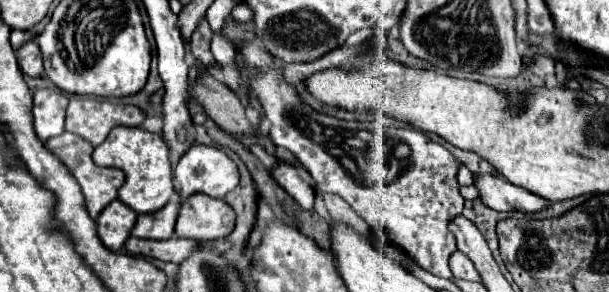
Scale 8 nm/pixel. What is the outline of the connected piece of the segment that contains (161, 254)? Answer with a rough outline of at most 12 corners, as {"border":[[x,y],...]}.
{"border":[[130,236],[134,256],[180,264],[198,248],[198,240],[142,240]]}

